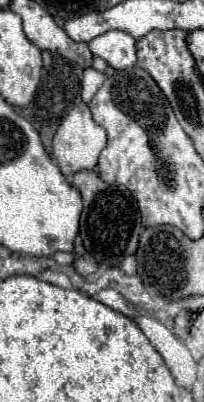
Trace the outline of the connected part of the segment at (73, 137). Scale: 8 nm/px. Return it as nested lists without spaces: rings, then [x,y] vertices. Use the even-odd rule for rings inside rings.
[[[79,103],[59,123],[59,127],[55,131],[55,137],[53,137],[53,151],[51,151],[51,155],[57,161],[57,165],[63,171],[63,175],[73,175],[79,169],[93,169],[97,165],[99,153],[105,147],[105,143],[107,143],[105,129],[99,127],[93,121],[87,103]]]

